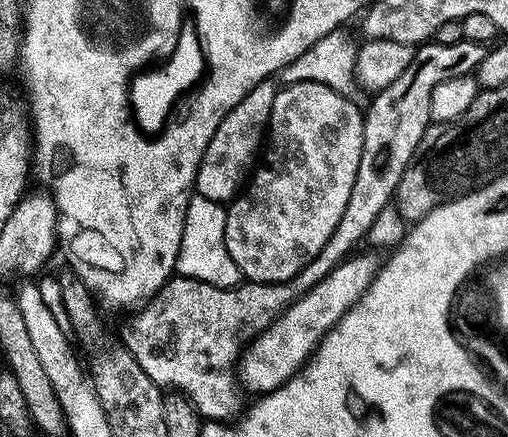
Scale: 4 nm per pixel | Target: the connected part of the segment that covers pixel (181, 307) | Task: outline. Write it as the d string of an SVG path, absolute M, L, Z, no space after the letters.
M463 39L453 43L453 45L442 45L435 41L428 41L421 44L414 52L416 52L414 57L411 56L402 75L394 79L383 90L377 92L367 104L364 111L362 161L359 162L358 177L355 178L354 189L350 191L350 201L346 201L342 221L338 221L330 241L321 249L318 257L310 260L300 270L297 278L286 283L244 281L237 287L215 287L212 284L203 283L202 280L173 277L169 279L168 284L161 291L147 300L137 310L141 311L133 317L132 324L128 327L127 351L136 356L136 360L142 365L142 369L146 373L146 377L150 377L150 381L157 383L161 389L173 387L170 389L188 399L196 408L198 415L205 420L232 421L245 410L245 392L238 382L237 371L244 348L253 339L258 338L279 315L283 315L291 303L303 297L311 287L316 287L338 264L349 258L359 248L356 246L360 242L364 243L367 240L368 231L374 225L374 221L377 221L378 215L395 200L398 185L418 149L418 141L422 141L426 129L433 124L431 115L432 91L442 81L475 72L488 51L481 43Z

